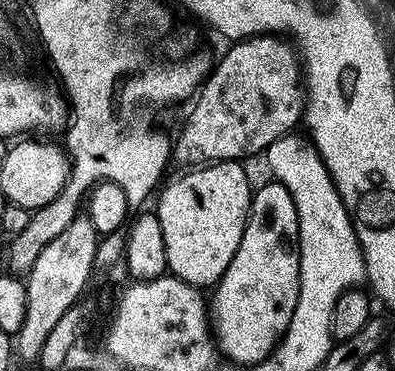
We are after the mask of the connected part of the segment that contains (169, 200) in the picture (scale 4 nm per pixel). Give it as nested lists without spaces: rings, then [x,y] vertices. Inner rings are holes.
[[[239,160],[218,161],[203,167],[192,167],[181,177],[176,177],[160,193],[160,202],[154,206],[156,217],[162,227],[162,239],[166,243],[167,272],[193,287],[215,286],[220,277],[230,267],[238,243],[242,243],[248,213],[252,209],[253,186],[248,186],[248,173],[240,166]]]

